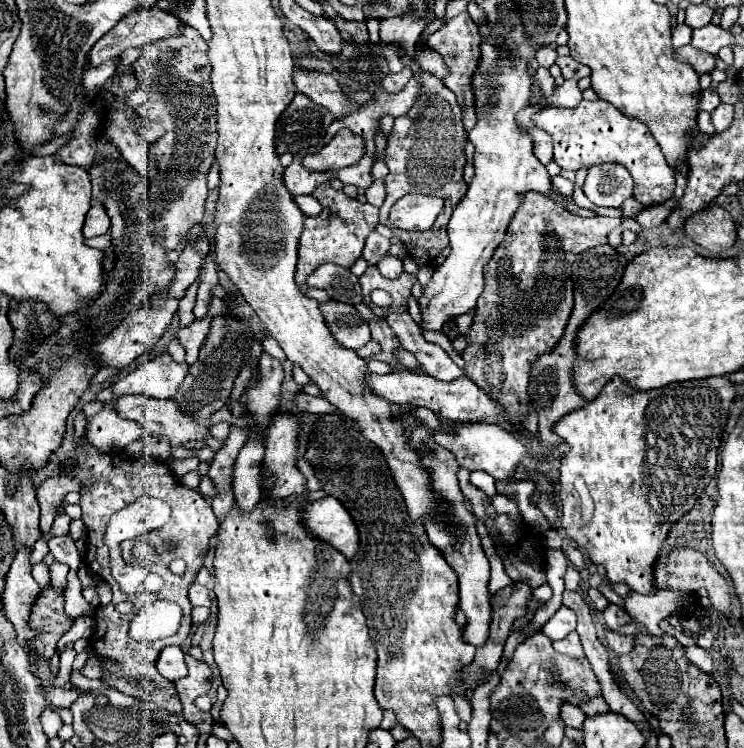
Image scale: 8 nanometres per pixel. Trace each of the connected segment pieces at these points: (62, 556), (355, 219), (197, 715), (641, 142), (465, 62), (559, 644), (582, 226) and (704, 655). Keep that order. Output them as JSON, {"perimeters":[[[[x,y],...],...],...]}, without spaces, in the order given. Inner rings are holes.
{"perimeters":[[[[64,535],[63,538],[53,537],[48,542],[50,554],[58,562],[67,564],[70,569],[78,570],[83,565],[83,560],[79,554],[75,541],[70,536]]],[[[320,184],[312,196],[320,202],[322,208],[330,210],[328,218],[322,216],[306,216],[304,230],[298,242],[298,266],[296,266],[296,284],[306,288],[306,278],[322,264],[334,262],[338,266],[350,268],[360,256],[364,248],[364,240],[368,232],[374,230],[378,222],[378,208],[372,204],[362,204],[356,198],[348,198],[342,190],[334,190],[330,184]]],[[[186,654],[186,664],[188,664],[188,676],[176,680],[176,688],[178,688],[178,696],[182,702],[182,716],[186,720],[190,720],[192,724],[196,724],[202,732],[210,732],[210,724],[202,724],[202,722],[212,722],[210,714],[200,712],[194,706],[194,698],[202,696],[210,690],[210,668],[206,666],[204,660],[196,660],[190,654]]],[[[582,100],[576,108],[544,108],[532,116],[534,124],[552,134],[554,162],[566,170],[592,168],[592,164],[622,164],[634,178],[634,196],[644,202],[664,202],[674,194],[674,168],[666,162],[658,142],[642,120],[622,114],[604,100]]],[[[462,12],[462,14],[458,14],[456,18],[448,20],[438,32],[430,34],[428,40],[426,40],[426,44],[428,44],[430,48],[438,50],[438,52],[444,56],[444,60],[446,60],[446,64],[448,64],[448,68],[450,68],[450,74],[444,78],[444,84],[456,94],[458,104],[462,106],[462,112],[464,112],[464,128],[466,128],[466,130],[472,130],[474,124],[476,124],[476,114],[474,114],[474,112],[466,112],[466,110],[474,108],[474,96],[472,96],[472,88],[470,88],[468,80],[470,80],[472,72],[476,70],[476,60],[478,60],[478,56],[480,56],[480,32],[478,32],[476,24],[474,24],[472,18],[468,16],[468,12]],[[448,56],[456,56],[456,62],[448,60]]],[[[570,632],[566,638],[556,640],[552,646],[554,646],[556,652],[566,654],[570,658],[584,658],[584,650],[582,650],[580,638],[578,638],[578,632]]],[[[526,192],[522,196],[520,208],[514,212],[504,240],[494,250],[490,262],[484,268],[484,292],[476,304],[476,318],[468,336],[468,348],[462,358],[466,362],[464,372],[470,380],[480,384],[484,392],[496,396],[502,404],[508,404],[508,416],[512,424],[518,424],[526,414],[528,402],[528,368],[540,352],[550,352],[552,344],[560,340],[568,316],[572,312],[572,282],[570,282],[570,264],[576,258],[564,258],[556,254],[582,254],[588,248],[602,246],[608,242],[608,232],[620,226],[618,218],[582,218],[566,208],[558,208],[550,198],[540,196],[538,192]]],[[[688,646],[688,648],[686,648],[686,656],[688,656],[688,660],[692,660],[692,664],[696,664],[700,670],[706,670],[708,674],[712,672],[714,660],[712,660],[712,656],[710,656],[708,650],[704,650],[704,648],[700,648],[700,646]]]]}

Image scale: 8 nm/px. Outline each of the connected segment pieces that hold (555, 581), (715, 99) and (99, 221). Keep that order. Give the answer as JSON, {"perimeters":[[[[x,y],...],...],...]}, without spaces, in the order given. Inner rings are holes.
{"perimeters":[[[[547,549],[546,550],[546,577],[553,595],[540,612],[536,612],[532,616],[532,628],[540,628],[560,606],[562,606],[562,595],[565,591],[564,574],[567,568],[567,557],[562,550]]],[[[708,88],[708,90],[700,92],[700,104],[698,104],[700,110],[712,112],[718,104],[720,104],[720,96],[718,96],[718,92],[714,88]]],[[[92,204],[84,222],[84,236],[94,238],[100,234],[106,234],[108,230],[110,230],[110,220],[108,220],[108,214],[104,212],[104,206]]]]}

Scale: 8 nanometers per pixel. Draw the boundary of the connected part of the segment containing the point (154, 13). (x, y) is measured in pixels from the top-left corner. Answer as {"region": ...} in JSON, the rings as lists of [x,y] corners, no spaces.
{"region":[[[152,6],[124,16],[108,34],[100,38],[90,50],[90,66],[100,66],[108,60],[120,58],[126,48],[146,46],[150,42],[172,36],[182,22],[176,16]]]}

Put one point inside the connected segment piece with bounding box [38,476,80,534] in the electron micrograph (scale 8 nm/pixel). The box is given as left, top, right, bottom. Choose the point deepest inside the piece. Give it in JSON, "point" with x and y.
{"point":[52,490]}

